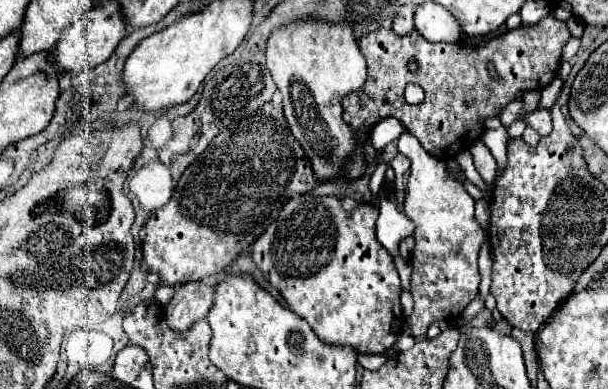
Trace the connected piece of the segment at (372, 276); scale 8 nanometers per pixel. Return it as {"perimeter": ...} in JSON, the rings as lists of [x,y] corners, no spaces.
{"perimeter":[[[301,194],[301,196],[293,196],[279,212],[277,220],[273,224],[267,226],[267,230],[255,240],[253,244],[253,262],[261,268],[263,276],[267,278],[267,282],[271,286],[275,286],[281,296],[287,300],[289,308],[299,314],[303,320],[307,320],[313,328],[313,332],[327,344],[337,344],[337,346],[351,346],[355,352],[359,354],[385,354],[389,348],[393,348],[393,344],[397,342],[401,330],[403,330],[403,310],[399,304],[399,294],[401,294],[401,284],[399,284],[399,274],[395,270],[393,264],[393,256],[379,244],[377,236],[375,236],[375,220],[377,220],[377,206],[359,200],[355,204],[353,210],[345,210],[341,198],[337,196],[313,196],[313,194]]]}

